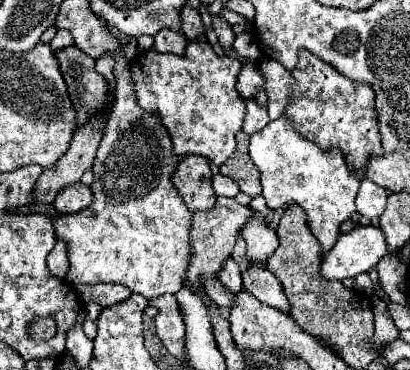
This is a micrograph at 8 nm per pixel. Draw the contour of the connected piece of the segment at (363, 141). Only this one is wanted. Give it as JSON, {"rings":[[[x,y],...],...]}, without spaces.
{"rings":[[[298,50],[298,64],[290,74],[294,80],[294,88],[284,116],[290,118],[292,128],[322,150],[338,148],[344,154],[350,170],[358,178],[364,178],[370,158],[384,154],[374,106],[376,94],[372,86],[346,78],[344,74],[334,70],[334,66],[322,62],[308,50]]]}

